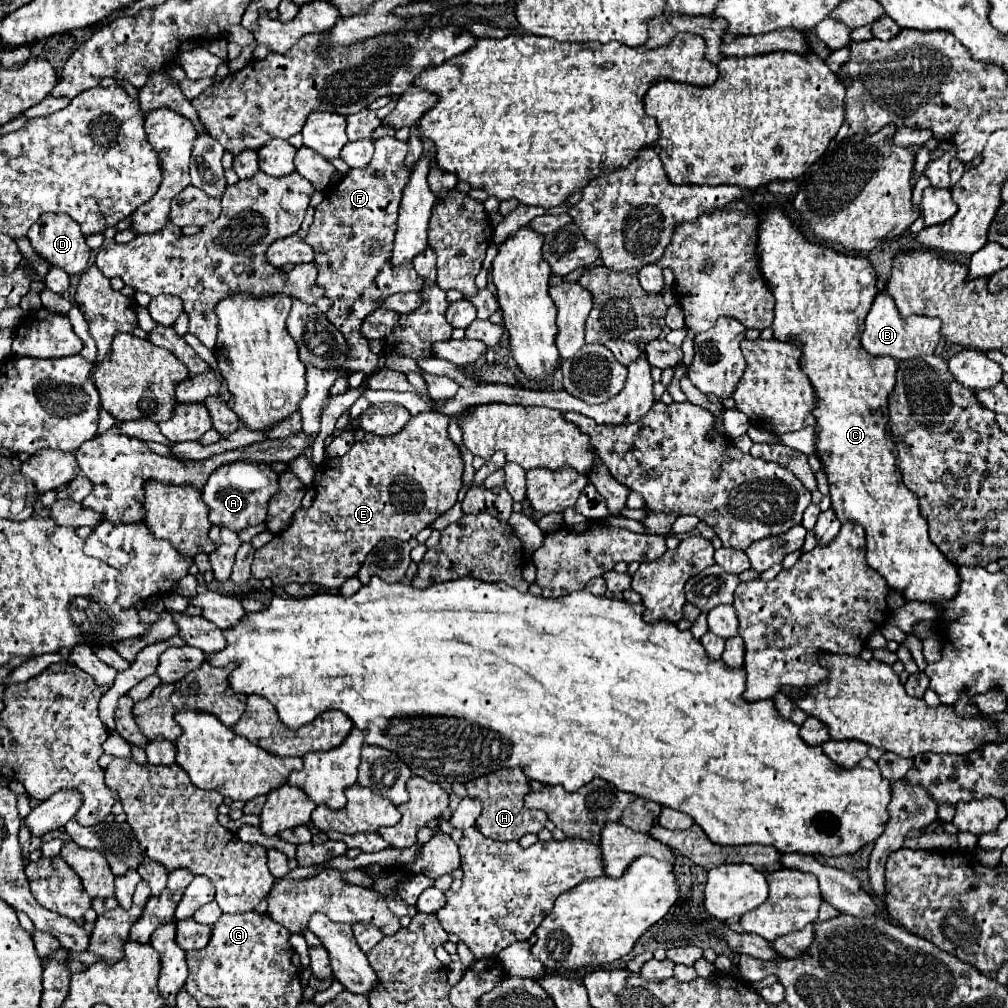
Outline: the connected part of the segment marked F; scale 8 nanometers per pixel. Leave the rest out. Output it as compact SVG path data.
M382 136L374 138L374 156L368 166L354 168L344 178L328 188L324 192L324 200L316 206L314 222L308 230L306 242L314 248L314 264L318 268L318 286L326 290L326 298L332 300L330 310L326 312L326 318L342 330L348 346L350 346L350 358L346 358L346 366L342 366L344 372L364 372L370 376L378 368L378 356L372 354L368 346L368 338L362 338L360 326L368 314L378 310L378 302L382 298L388 298L390 294L398 292L420 292L424 288L424 278L420 278L412 266L412 262L404 262L402 266L390 266L390 254L394 248L394 234L396 234L396 222L398 222L398 206L402 198L402 188L408 182L410 168L404 164L408 144L400 142L394 136Z

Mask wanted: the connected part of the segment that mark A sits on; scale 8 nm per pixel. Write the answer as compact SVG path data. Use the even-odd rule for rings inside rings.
M238 462L238 468L232 472L232 464L218 466L204 490L204 502L210 508L210 522L216 526L226 526L230 530L244 530L248 526L260 524L266 520L268 514L268 500L278 492L278 474L268 464L256 464L256 462Z

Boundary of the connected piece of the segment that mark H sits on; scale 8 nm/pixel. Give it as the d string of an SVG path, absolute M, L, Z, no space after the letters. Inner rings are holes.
M504 768L504 770L492 772L492 774L486 774L482 778L470 780L466 784L466 790L468 790L470 798L478 798L484 806L480 818L476 820L476 826L486 838L520 840L528 832L538 834L548 820L548 816L542 810L524 808L524 796L530 792L530 782L518 768Z

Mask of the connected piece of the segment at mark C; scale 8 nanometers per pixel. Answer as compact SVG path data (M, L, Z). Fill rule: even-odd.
M770 206L758 226L758 258L760 270L770 292L776 298L774 306L774 338L780 342L796 342L802 346L800 366L810 378L816 392L816 454L828 476L832 510L838 518L856 522L866 530L866 560L892 590L902 592L906 600L936 602L954 598L958 592L958 570L930 542L926 518L920 514L918 498L906 490L898 470L896 446L888 430L888 396L896 382L894 358L874 358L860 344L864 318L878 294L874 266L864 256L836 252L824 244L814 244L804 238L798 226L784 214L780 206Z

